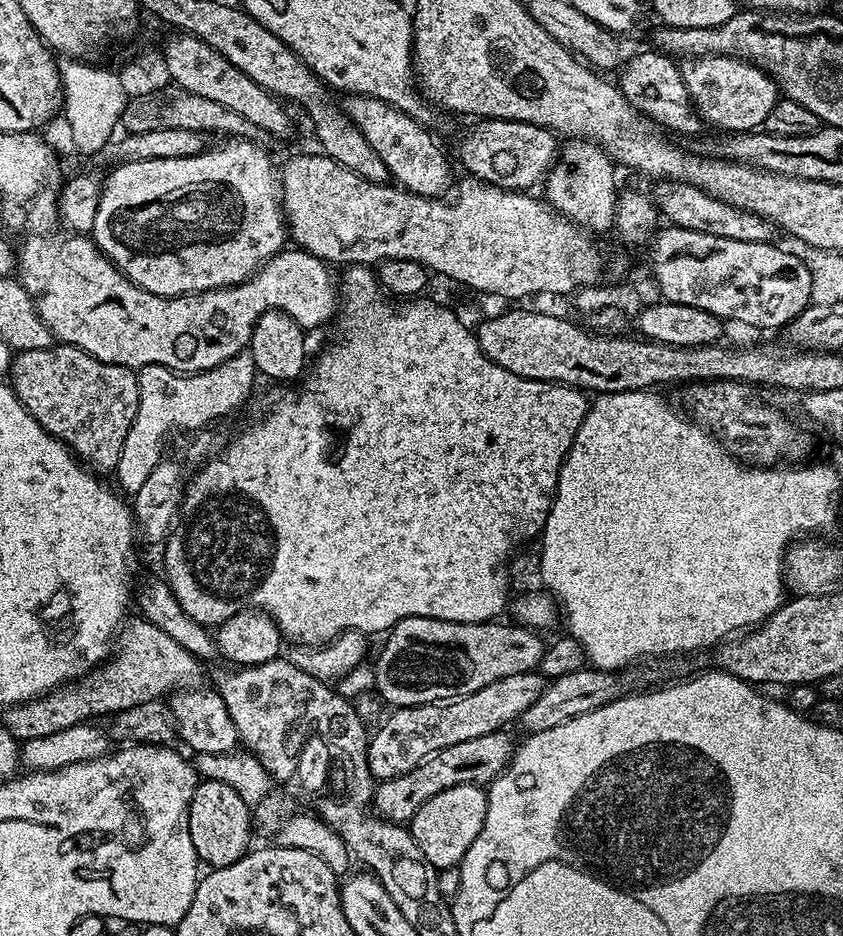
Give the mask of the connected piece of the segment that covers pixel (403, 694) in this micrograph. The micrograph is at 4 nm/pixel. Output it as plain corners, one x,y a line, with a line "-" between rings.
425,616
402,618
387,633
388,641
376,660
379,699
396,708
443,704
474,694
500,678
510,678
510,674
537,671
546,649
545,637
515,622
500,623
463,624

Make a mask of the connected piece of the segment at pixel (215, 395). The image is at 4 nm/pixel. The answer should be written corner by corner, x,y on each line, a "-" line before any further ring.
245,350
234,354
232,358
226,358
218,366
201,372
176,372
166,366
147,364
136,372
138,378
138,414
134,414
134,422
130,426
130,434
126,434
126,442
122,442
122,454
118,466
114,470
115,483
119,491
124,494
134,494
146,483
146,478
154,471
154,466
165,455
163,440
171,432
188,432
204,430
215,420
231,414
235,408
240,408
248,400
252,387
258,381
258,373
254,366
254,358
251,351

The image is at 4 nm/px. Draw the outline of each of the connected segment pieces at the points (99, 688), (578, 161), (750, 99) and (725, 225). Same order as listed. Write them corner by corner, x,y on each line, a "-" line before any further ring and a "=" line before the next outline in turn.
129,619
121,627
118,643
106,662
79,680
61,684
37,700
28,700
24,704
14,704
11,708
3,709
2,723
6,730
10,730
12,737
18,742
45,737
67,727
95,721
95,716
108,718
122,710
130,710
130,706
142,706
142,702
167,697
177,690
198,688
205,683
205,665
197,656
178,646
170,634
158,630
158,626
150,621
135,619
=
569,139
546,177
547,203
589,233
611,229
616,219
616,171
618,168
612,157
591,140
=
690,56
679,61
680,73
686,82
686,90
696,105
700,119
705,125
729,132
754,132
763,125
766,114
774,107
778,99
776,84
768,77
769,73
763,68
749,64
746,60
739,60
733,56
=
661,180
655,186
655,205
659,209
659,215
669,225
714,234
718,238
734,238
738,242
768,242
773,239
774,226
766,218
753,212
743,212
741,208
714,198
698,186
681,180

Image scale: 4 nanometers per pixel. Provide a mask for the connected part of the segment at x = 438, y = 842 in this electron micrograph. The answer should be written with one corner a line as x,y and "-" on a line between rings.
481,785
450,786
450,790
434,794
434,798
430,798
430,802
426,802
414,814
410,821
414,842
418,842
422,854
426,854
426,858
438,870
455,868
463,860
466,850
474,846
474,838
478,838
486,822
487,809
488,794

